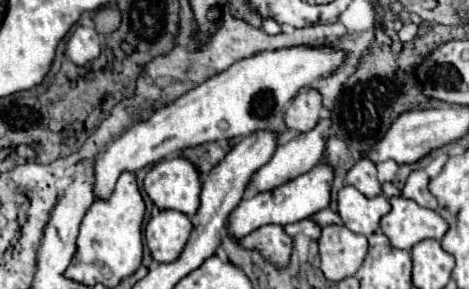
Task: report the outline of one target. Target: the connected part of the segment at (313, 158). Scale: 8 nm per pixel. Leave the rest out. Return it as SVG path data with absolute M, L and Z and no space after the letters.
M322 119L316 129L300 133L288 143L280 143L272 159L254 173L252 185L258 191L270 191L302 173L308 173L320 159L324 151L324 139L320 133L330 127L330 119Z

